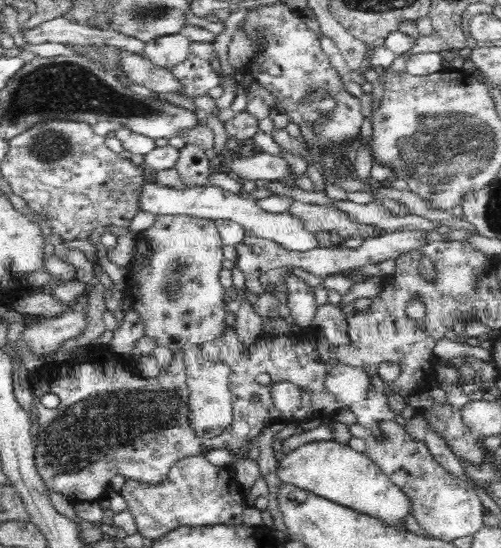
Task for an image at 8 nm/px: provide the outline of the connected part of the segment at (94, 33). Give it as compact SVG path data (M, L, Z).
M63 16L41 23L33 29L23 31L26 45L39 43L102 44L107 43L120 47L124 51L146 57L145 42L127 37L111 29L95 29L73 23Z

